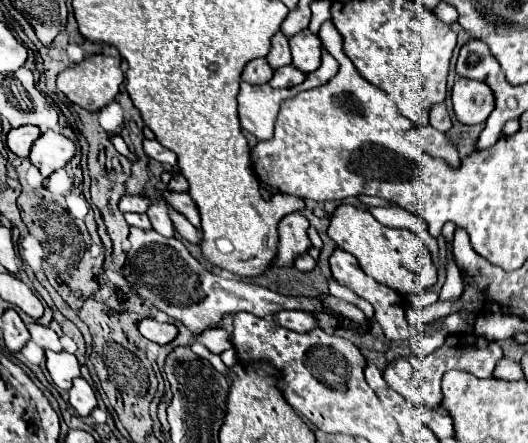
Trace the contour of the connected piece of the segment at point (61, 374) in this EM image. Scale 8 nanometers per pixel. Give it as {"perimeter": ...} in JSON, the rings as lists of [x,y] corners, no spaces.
{"perimeter":[[[46,351],[46,367],[52,375],[52,381],[64,391],[68,391],[72,387],[72,379],[80,377],[80,365],[78,365],[76,357],[66,351],[62,351],[62,353]]]}

